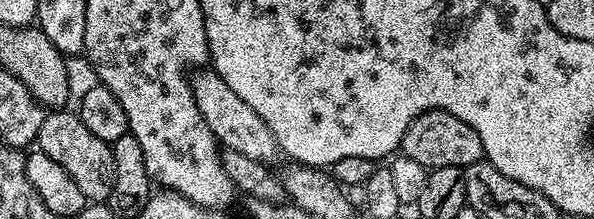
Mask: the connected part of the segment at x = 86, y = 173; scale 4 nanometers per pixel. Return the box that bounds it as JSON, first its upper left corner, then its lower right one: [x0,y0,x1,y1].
[37,111,117,203]

